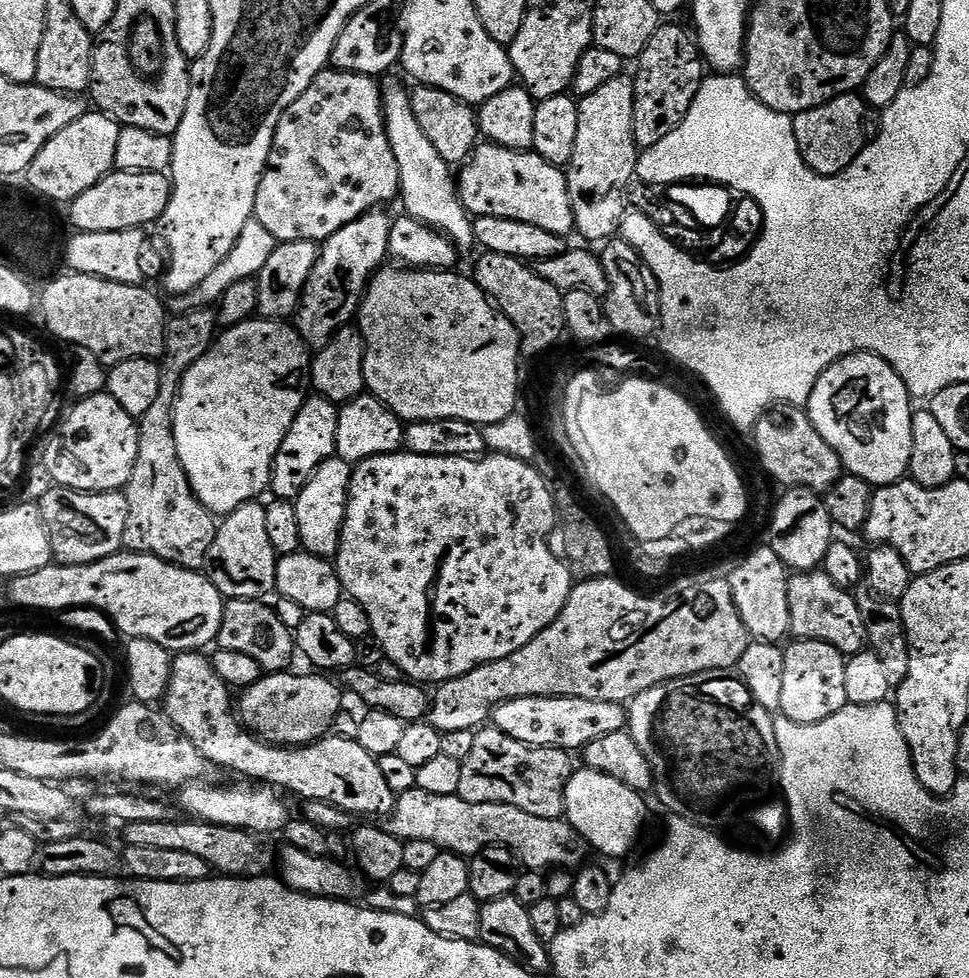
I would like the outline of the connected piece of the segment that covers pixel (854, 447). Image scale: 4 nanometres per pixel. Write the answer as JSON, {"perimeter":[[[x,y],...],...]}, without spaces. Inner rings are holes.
{"perimeter":[[[856,352],[842,358],[825,370],[810,394],[806,411],[814,430],[834,446],[838,458],[844,463],[845,473],[862,478],[873,486],[897,484],[908,476],[912,453],[912,413],[914,398],[906,390],[902,378],[882,358],[873,352]]]}

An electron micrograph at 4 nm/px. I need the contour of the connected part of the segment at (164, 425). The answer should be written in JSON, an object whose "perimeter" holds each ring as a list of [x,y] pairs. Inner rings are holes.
{"perimeter":[[[196,306],[191,310],[193,312],[184,312],[167,321],[164,355],[159,361],[158,398],[154,398],[150,410],[138,418],[138,458],[126,485],[130,518],[126,518],[124,548],[198,572],[207,565],[218,520],[198,502],[186,470],[182,470],[178,446],[174,442],[172,411],[176,409],[176,397],[180,395],[180,383],[186,370],[207,354],[217,339],[218,321],[211,307]]]}

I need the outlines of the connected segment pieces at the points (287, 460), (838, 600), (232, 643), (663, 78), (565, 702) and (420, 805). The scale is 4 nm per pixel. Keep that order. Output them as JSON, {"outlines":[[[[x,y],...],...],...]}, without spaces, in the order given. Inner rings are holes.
{"outlines":[[[[312,394],[305,399],[294,422],[290,422],[290,430],[286,430],[286,438],[282,438],[282,446],[278,446],[278,454],[274,458],[270,492],[275,499],[295,502],[306,482],[310,482],[314,470],[336,455],[339,413],[340,408],[326,398]]],[[[823,570],[798,572],[789,575],[788,597],[790,598],[791,635],[797,640],[826,642],[845,657],[865,651],[868,644],[866,622],[862,622],[862,610],[858,610],[856,596],[842,586],[834,586]]],[[[228,600],[224,605],[222,626],[216,635],[215,643],[219,650],[235,650],[237,654],[247,654],[258,662],[265,673],[283,672],[289,667],[292,655],[298,649],[293,629],[282,626],[275,607],[264,600]]],[[[661,23],[658,30],[654,30],[654,38],[646,42],[646,50],[635,61],[634,79],[634,138],[637,149],[653,148],[666,138],[666,134],[674,134],[678,126],[686,118],[698,90],[704,85],[706,79],[706,65],[704,57],[700,54],[700,46],[696,42],[696,37],[691,31],[679,28],[676,24]]],[[[531,696],[502,702],[492,709],[491,727],[510,738],[535,748],[557,748],[569,754],[583,750],[594,738],[618,734],[628,726],[627,707],[618,702],[594,702],[594,698],[573,696]]],[[[418,787],[406,790],[406,794],[396,798],[396,806],[383,821],[382,827],[399,840],[434,842],[434,846],[443,851],[465,858],[474,857],[487,848],[508,848],[527,871],[541,874],[549,870],[579,869],[585,863],[583,860],[590,856],[588,843],[582,834],[578,834],[578,830],[574,830],[574,826],[568,824],[567,819],[537,818],[534,814],[526,814],[526,810],[518,810],[518,806],[506,806],[498,802],[466,802],[461,796],[430,794]]]]}

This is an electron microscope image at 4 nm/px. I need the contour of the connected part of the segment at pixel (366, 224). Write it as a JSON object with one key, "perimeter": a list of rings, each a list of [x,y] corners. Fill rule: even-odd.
{"perimeter":[[[373,210],[359,216],[319,245],[320,257],[314,262],[314,270],[310,270],[310,278],[306,278],[294,317],[296,332],[309,349],[325,348],[340,328],[349,327],[357,319],[369,279],[385,267],[389,259],[388,243],[393,217],[384,212],[387,211]]]}

